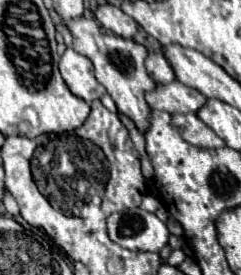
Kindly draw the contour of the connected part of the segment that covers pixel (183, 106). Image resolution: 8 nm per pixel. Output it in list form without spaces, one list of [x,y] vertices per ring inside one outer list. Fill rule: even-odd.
[[[177,80],[171,84],[159,84],[153,92],[145,94],[145,100],[149,104],[149,110],[163,110],[169,114],[195,114],[207,104],[207,98],[203,94],[189,86],[183,86]]]

